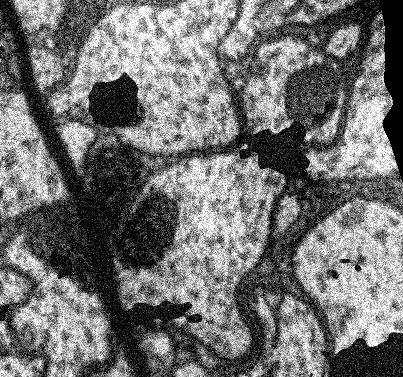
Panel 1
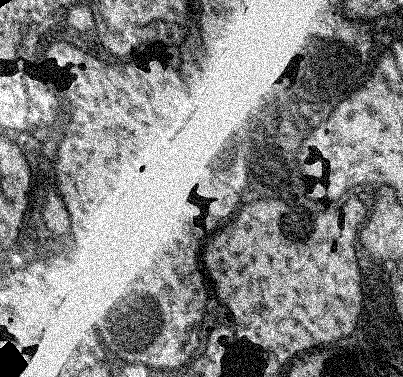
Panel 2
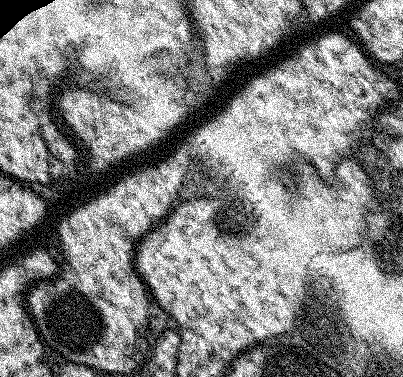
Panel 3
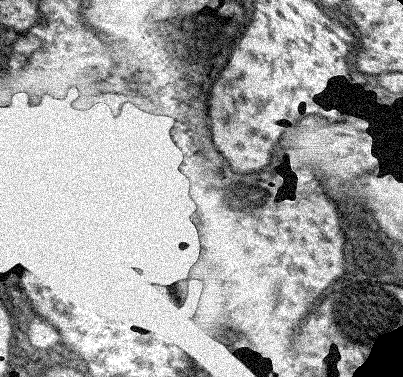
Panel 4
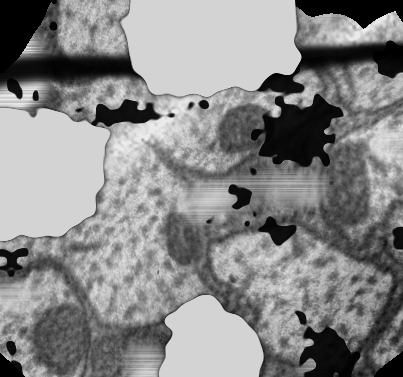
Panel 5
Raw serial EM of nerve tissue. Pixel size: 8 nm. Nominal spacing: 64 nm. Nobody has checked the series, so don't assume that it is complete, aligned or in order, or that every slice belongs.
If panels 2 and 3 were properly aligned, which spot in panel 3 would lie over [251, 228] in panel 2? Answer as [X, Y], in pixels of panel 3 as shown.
[186, 229]

